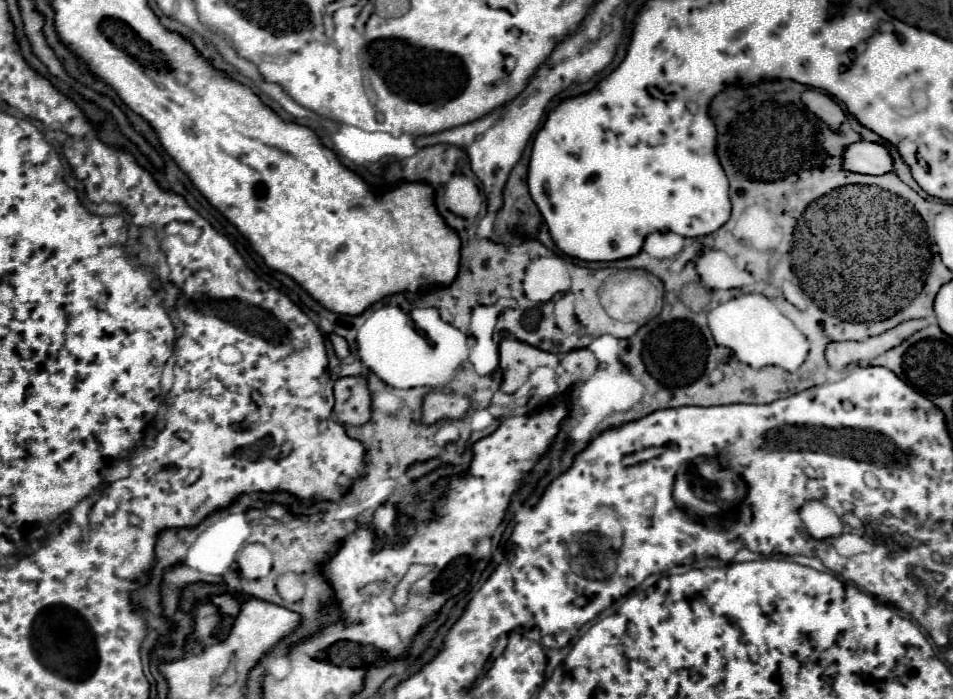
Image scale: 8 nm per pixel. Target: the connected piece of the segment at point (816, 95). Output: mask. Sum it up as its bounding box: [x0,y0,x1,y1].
[801,90,845,130]

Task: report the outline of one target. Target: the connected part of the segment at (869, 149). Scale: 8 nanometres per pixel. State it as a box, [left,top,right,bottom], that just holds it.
[843,142,893,174]

